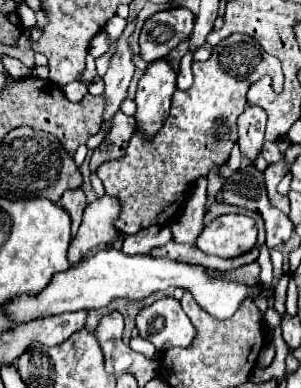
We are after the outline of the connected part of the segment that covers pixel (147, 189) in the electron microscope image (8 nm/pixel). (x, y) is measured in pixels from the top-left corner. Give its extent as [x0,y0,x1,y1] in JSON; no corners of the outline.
[96,34,284,236]

